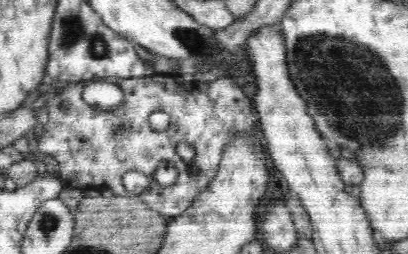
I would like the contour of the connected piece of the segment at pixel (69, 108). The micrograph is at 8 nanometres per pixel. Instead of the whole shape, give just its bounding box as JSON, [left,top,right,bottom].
[38,74,256,219]

